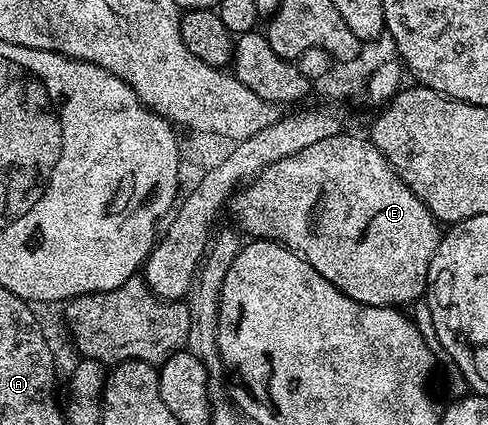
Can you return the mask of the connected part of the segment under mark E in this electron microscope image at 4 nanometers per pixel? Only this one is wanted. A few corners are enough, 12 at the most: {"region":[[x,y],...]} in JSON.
{"region":[[330,136],[229,204],[349,298],[414,305],[440,225],[370,139]]}

